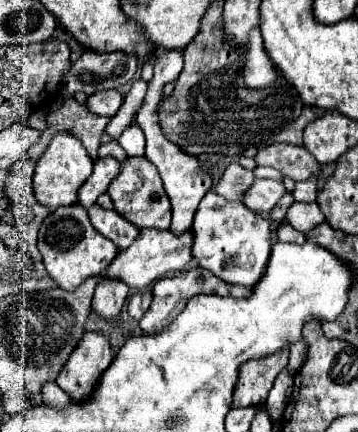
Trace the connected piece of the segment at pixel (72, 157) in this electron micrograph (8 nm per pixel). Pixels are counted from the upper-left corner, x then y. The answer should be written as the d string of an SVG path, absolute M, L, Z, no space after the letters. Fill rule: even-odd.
M58 133L50 143L50 147L46 149L46 153L42 155L42 159L38 161L38 167L34 173L34 195L38 203L50 209L50 213L56 207L74 205L78 201L76 199L78 189L84 185L90 173L92 173L92 159L84 149L84 145L70 133Z

